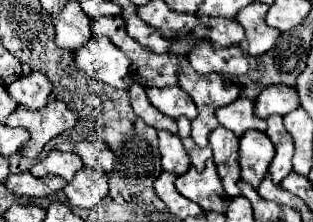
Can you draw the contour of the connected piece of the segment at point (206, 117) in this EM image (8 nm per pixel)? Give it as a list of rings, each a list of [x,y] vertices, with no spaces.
[[[183,59],[183,69],[179,75],[179,85],[191,95],[193,103],[199,109],[199,115],[193,121],[191,137],[199,147],[205,147],[209,143],[209,133],[219,127],[215,109],[235,101],[239,97],[239,87],[219,73],[197,73],[195,69],[191,69],[187,59]]]

